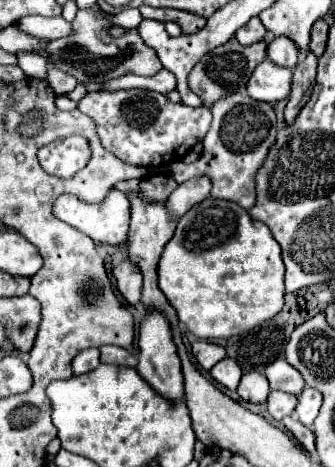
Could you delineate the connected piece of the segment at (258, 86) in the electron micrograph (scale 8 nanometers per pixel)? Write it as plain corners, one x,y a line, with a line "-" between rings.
264,59
252,73
250,81
246,83
248,95
256,101
278,103
290,95
292,85
292,71
286,67
278,67
270,59

